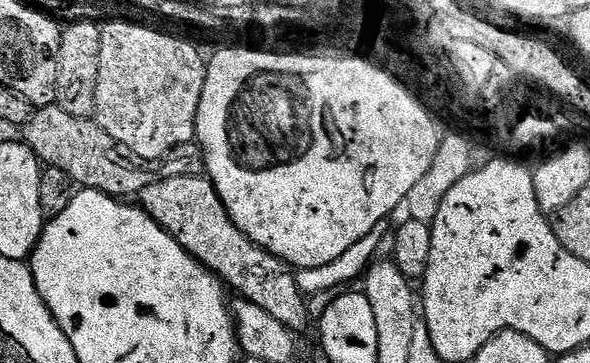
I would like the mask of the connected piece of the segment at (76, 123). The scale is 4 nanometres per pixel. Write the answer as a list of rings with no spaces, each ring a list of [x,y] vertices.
[[[57,104],[38,107],[21,127],[21,138],[39,157],[44,167],[61,168],[61,172],[69,172],[76,187],[100,190],[120,200],[130,199],[149,184],[162,178],[171,178],[177,172],[181,176],[193,176],[201,170],[201,151],[198,141],[186,142],[175,147],[172,167],[162,166],[164,163],[159,160],[136,160],[94,120],[69,116],[69,112],[65,112]]]

